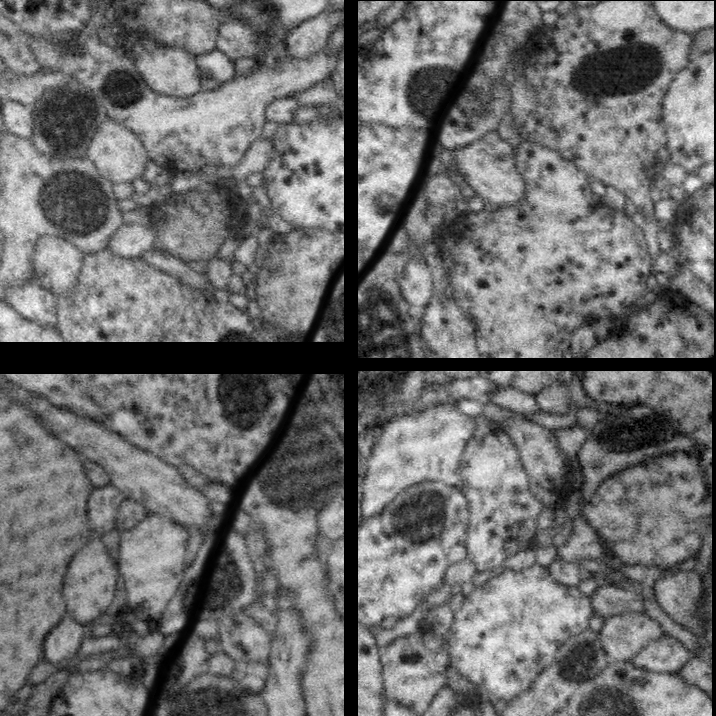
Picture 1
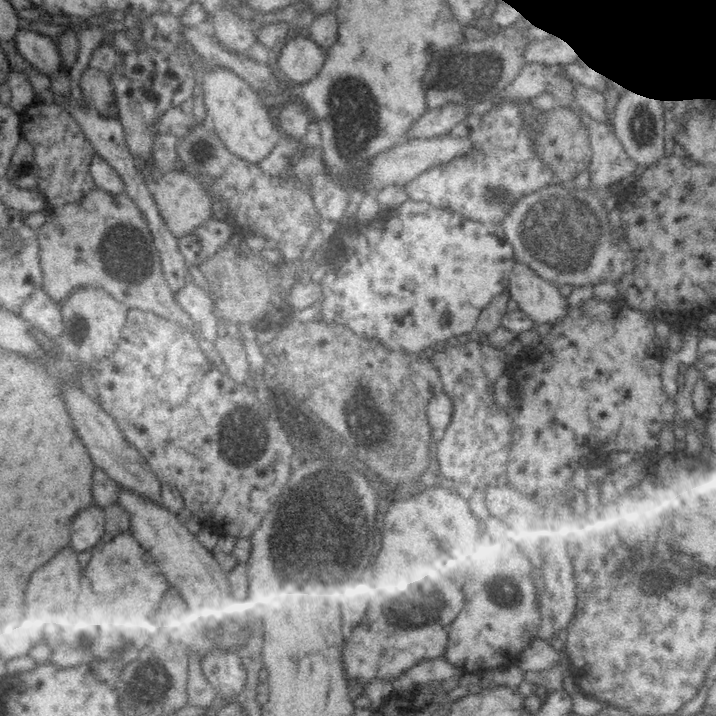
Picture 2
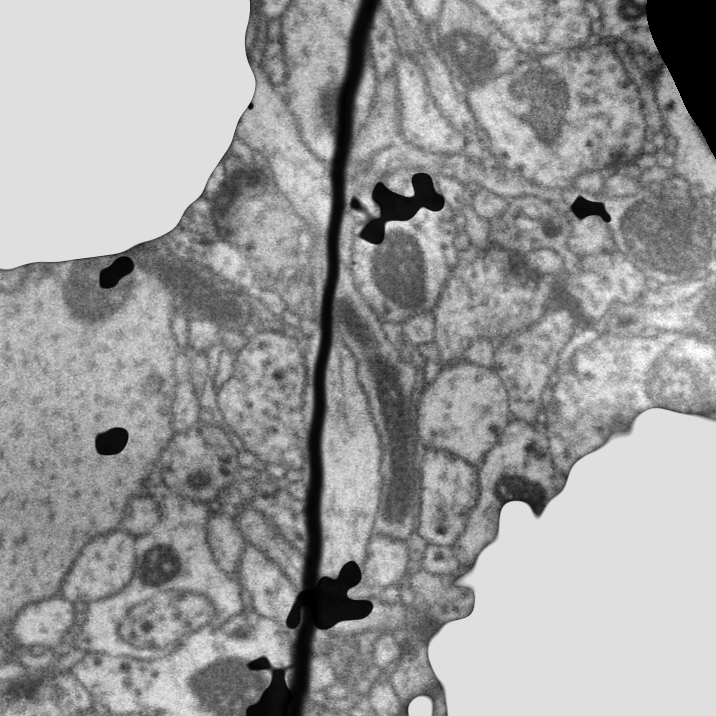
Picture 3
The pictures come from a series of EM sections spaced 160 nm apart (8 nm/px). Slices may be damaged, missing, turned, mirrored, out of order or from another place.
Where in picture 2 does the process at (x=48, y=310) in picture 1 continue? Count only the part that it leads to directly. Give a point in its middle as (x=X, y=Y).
(x=42, y=313)

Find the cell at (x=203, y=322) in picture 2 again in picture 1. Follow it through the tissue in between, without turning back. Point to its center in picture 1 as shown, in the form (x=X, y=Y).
(x=131, y=241)

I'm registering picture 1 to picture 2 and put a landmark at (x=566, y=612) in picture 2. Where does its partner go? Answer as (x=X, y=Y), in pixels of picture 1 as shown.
(x=573, y=488)

